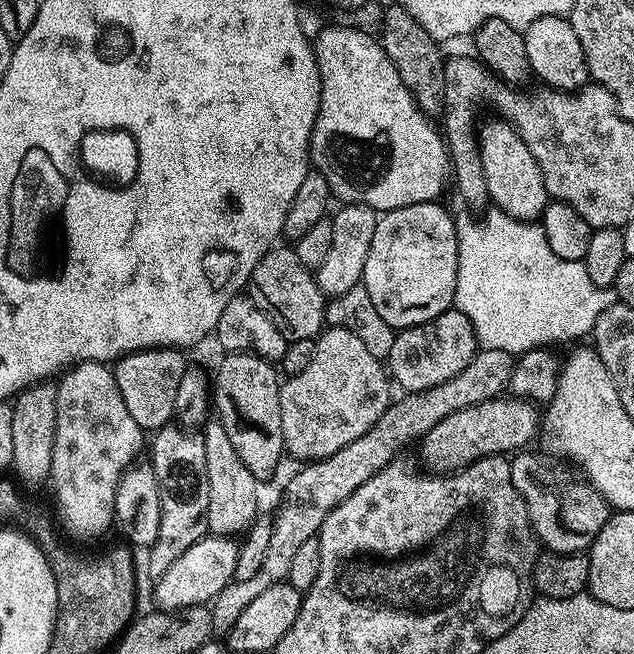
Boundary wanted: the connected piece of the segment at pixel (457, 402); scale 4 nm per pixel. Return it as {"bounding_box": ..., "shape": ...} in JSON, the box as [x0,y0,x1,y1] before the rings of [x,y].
{"bounding_box":[210,348,516,634],"shape":[[[480,348],[476,357],[454,378],[442,382],[442,386],[434,386],[430,390],[409,392],[401,395],[401,400],[393,399],[388,408],[378,418],[378,422],[362,438],[350,442],[350,446],[342,446],[334,454],[321,460],[305,463],[288,480],[284,493],[280,496],[280,505],[276,508],[276,516],[271,517],[272,533],[270,546],[266,546],[266,554],[262,557],[262,567],[254,578],[246,578],[246,582],[233,580],[216,597],[210,601],[212,614],[212,630],[216,634],[226,634],[238,622],[242,610],[252,599],[258,598],[270,586],[283,584],[290,574],[290,561],[306,538],[316,536],[322,522],[338,507],[343,500],[350,498],[362,482],[366,482],[378,470],[382,470],[391,460],[397,459],[408,443],[419,441],[446,414],[454,414],[458,410],[466,410],[466,406],[474,406],[478,402],[495,400],[508,388],[508,379],[514,370],[516,361],[513,353],[506,350],[490,350]]]}

